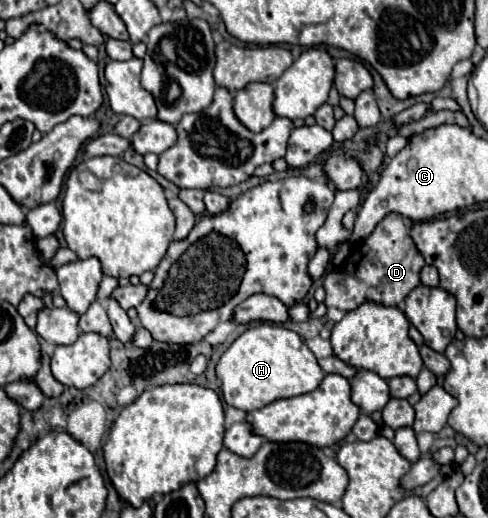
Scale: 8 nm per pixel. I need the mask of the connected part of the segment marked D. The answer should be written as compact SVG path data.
M390 213L386 215L372 235L364 239L352 255L346 259L342 267L332 269L324 275L324 289L326 289L326 307L336 307L340 311L352 311L362 301L376 301L382 305L398 305L404 297L420 285L420 269L424 267L424 257L420 255L418 247L414 245L408 225L402 221L402 215Z

